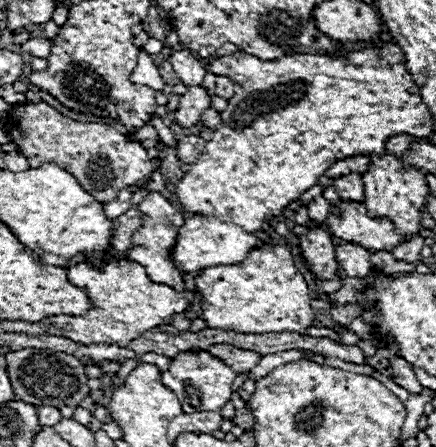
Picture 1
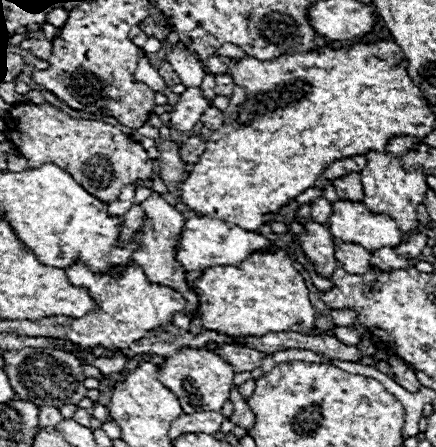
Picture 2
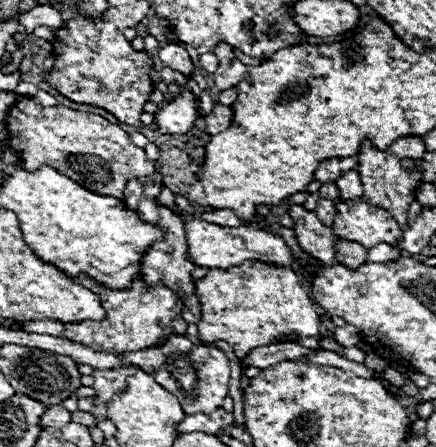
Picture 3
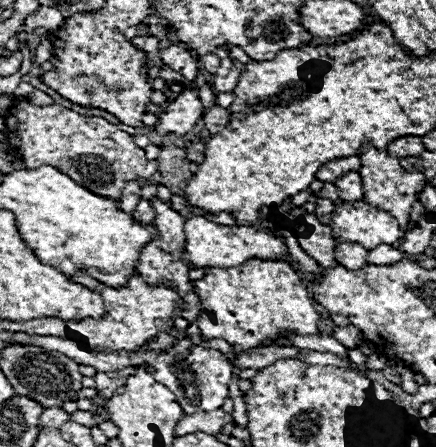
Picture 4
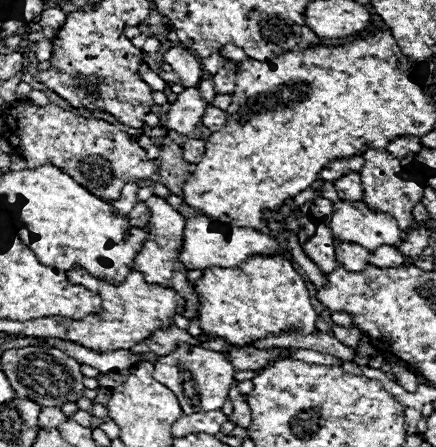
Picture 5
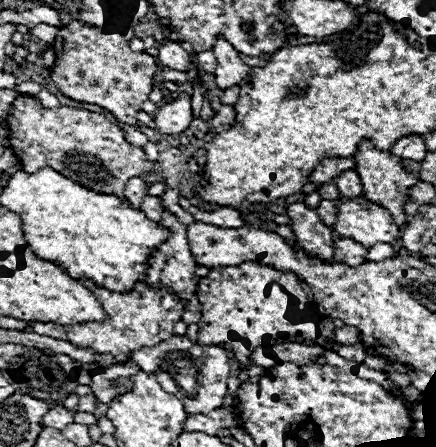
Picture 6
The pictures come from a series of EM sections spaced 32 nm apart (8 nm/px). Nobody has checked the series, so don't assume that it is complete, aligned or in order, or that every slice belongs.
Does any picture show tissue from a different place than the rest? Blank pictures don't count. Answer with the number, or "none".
none

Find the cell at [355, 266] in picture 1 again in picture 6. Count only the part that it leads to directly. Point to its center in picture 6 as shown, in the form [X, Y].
[347, 250]

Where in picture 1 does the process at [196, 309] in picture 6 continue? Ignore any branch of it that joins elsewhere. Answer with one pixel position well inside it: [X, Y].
[151, 248]

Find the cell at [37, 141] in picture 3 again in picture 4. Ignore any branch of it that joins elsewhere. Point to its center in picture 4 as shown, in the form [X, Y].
[97, 154]

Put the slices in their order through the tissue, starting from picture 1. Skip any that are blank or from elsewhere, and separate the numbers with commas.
1, 2, 5, 4, 3, 6

